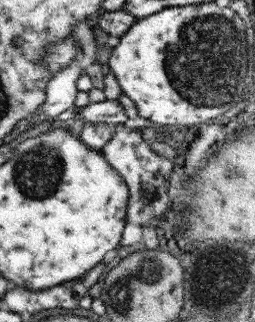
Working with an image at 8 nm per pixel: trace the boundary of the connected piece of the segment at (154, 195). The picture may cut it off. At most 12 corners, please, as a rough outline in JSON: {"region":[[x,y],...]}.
{"region":[[121,123],[100,153],[127,185],[126,222],[162,223],[172,161]]}

